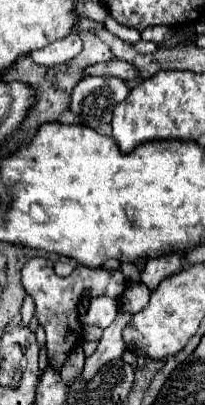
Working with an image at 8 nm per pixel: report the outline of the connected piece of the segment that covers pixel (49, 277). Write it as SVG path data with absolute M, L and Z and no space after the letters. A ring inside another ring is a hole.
M35 257L23 267L23 287L35 299L35 307L37 307L35 315L37 315L39 323L45 327L45 333L47 333L49 359L53 359L55 367L61 369L69 351L83 337L83 329L79 325L79 315L77 315L77 301L81 299L81 295L85 291L89 291L91 295L107 295L107 297L117 299L127 289L127 281L125 281L121 271L111 273L103 267L91 269L91 267L85 267L85 265L77 265L75 271L67 277L57 277L51 261Z

